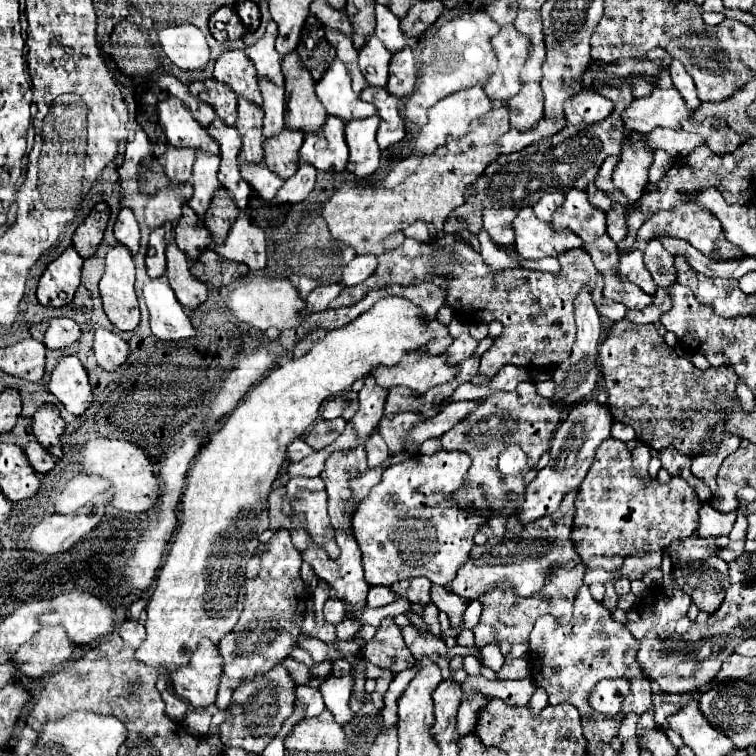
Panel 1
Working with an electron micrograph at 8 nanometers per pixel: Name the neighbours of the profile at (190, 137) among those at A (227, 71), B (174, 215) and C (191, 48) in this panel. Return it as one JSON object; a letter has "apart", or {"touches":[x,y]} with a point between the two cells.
{"A":"apart","B":"apart","C":"apart"}

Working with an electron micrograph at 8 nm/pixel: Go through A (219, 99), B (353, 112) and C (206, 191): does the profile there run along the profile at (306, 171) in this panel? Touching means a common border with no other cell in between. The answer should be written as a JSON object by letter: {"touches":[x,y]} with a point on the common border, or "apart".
{"A":"apart","B":"apart","C":"apart"}

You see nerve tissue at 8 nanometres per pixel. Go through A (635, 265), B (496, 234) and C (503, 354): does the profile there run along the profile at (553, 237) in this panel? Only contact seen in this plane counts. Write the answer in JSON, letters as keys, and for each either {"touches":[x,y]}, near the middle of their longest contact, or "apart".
{"A":"apart","B":{"touches":[512,229]},"C":{"touches":[569,251]}}

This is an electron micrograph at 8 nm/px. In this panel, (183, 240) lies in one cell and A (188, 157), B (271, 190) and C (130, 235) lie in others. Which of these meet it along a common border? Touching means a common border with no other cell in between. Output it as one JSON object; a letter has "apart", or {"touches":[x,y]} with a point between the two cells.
{"A":"apart","B":"apart","C":"apart"}

